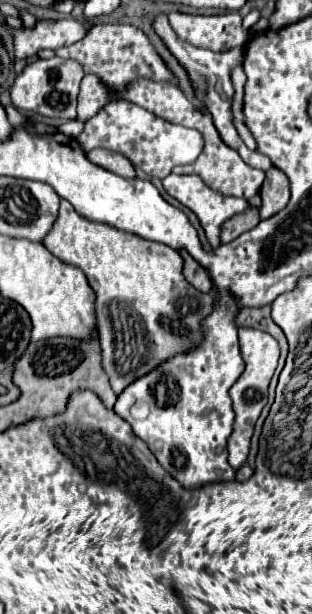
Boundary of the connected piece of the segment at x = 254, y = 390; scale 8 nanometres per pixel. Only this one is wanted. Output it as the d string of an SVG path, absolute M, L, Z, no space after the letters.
M239 328L239 340L241 340L241 354L245 360L245 372L229 390L231 400L233 400L233 410L235 410L235 424L233 424L233 432L229 436L227 452L229 452L229 464L233 470L241 468L249 456L249 442L253 436L253 426L255 426L263 406L267 404L267 386L271 382L271 376L273 376L273 372L277 368L277 360L279 360L279 344L271 334L259 332L253 328Z

